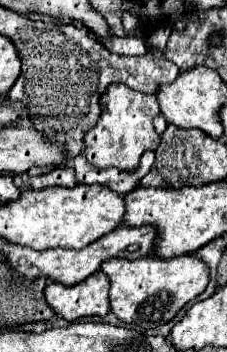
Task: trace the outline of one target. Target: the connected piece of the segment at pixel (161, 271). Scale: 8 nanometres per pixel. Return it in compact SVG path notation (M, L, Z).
M192 254L178 258L154 258L144 256L138 260L112 258L102 262L102 272L110 280L110 310L126 324L138 324L148 328L158 328L172 320L176 312L198 294L204 292L208 284L208 268L202 260Z

